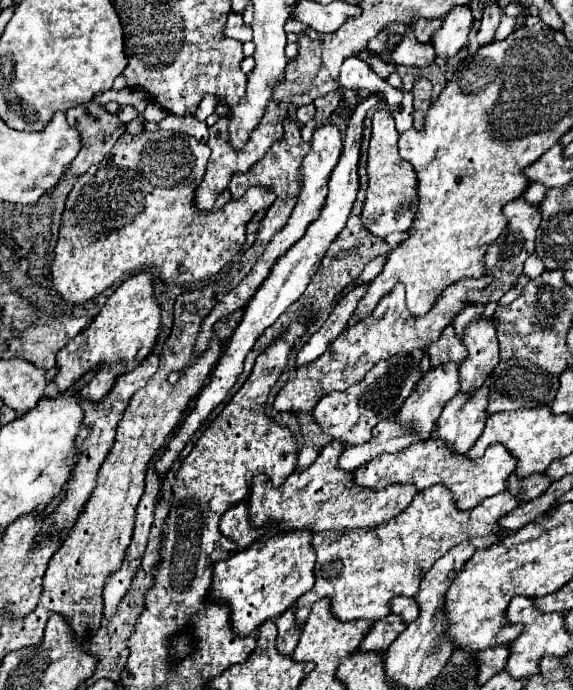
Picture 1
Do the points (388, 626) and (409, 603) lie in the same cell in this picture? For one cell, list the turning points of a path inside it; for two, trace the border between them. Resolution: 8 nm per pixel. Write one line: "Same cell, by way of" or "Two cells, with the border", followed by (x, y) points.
Two cells, with the border (392, 614), (400, 615), (403, 618), (403, 621), (405, 621), (405, 623), (408, 624)

